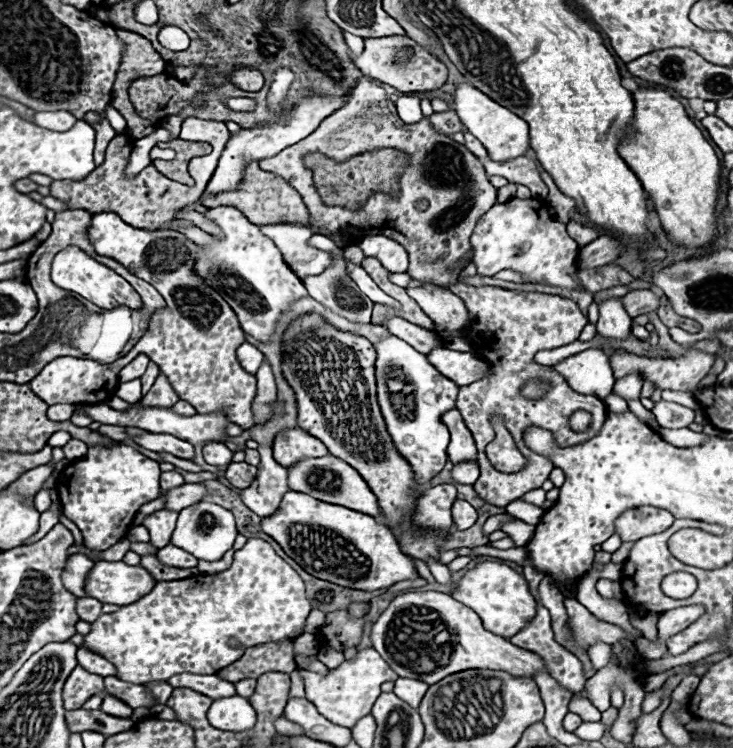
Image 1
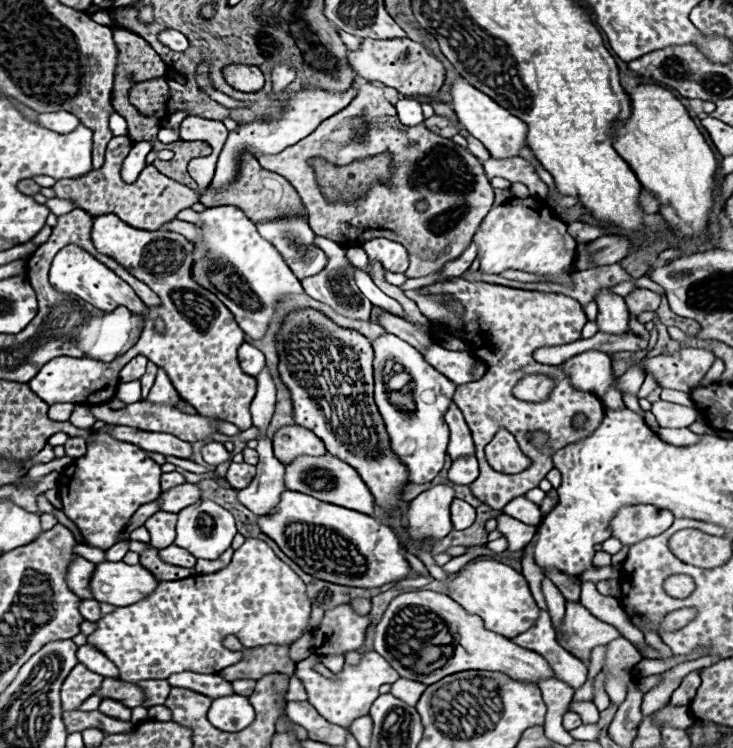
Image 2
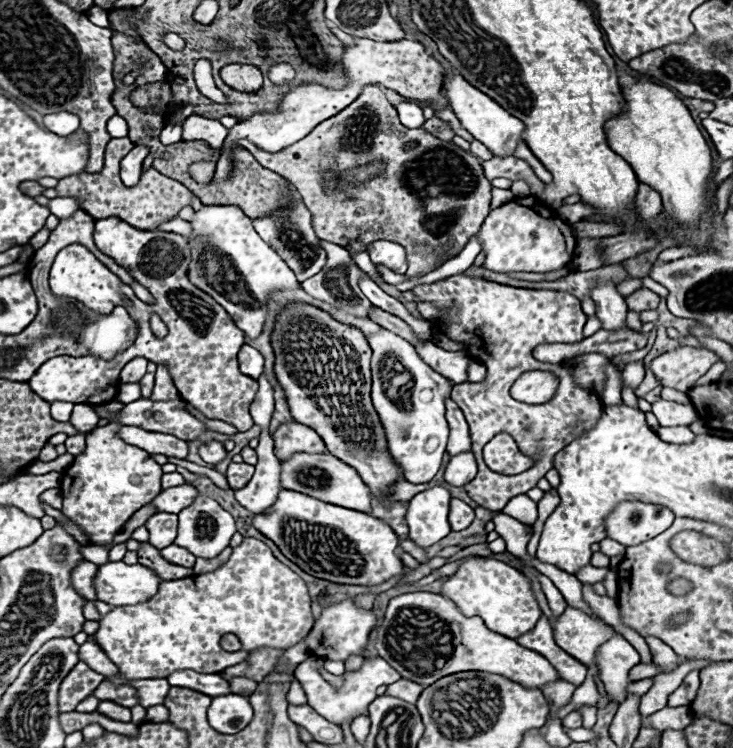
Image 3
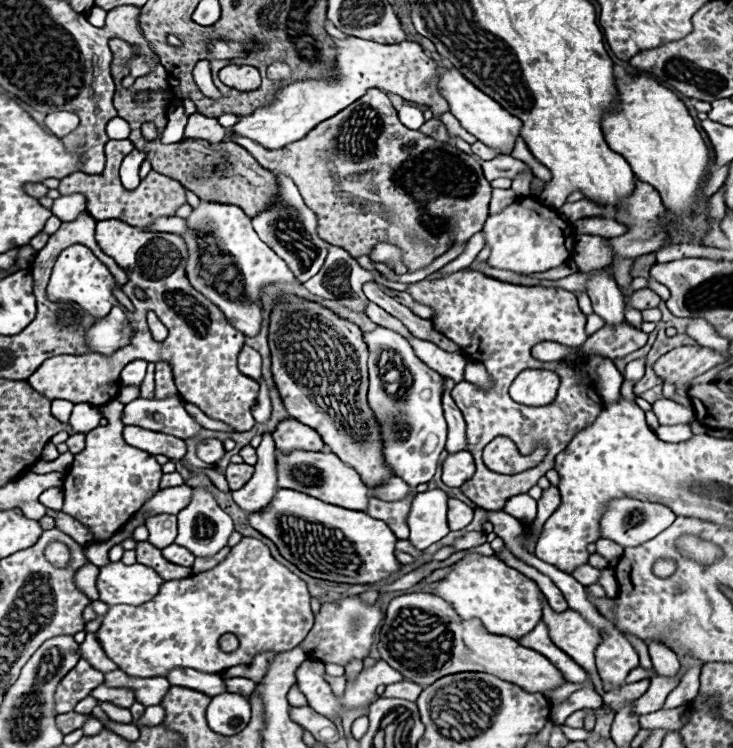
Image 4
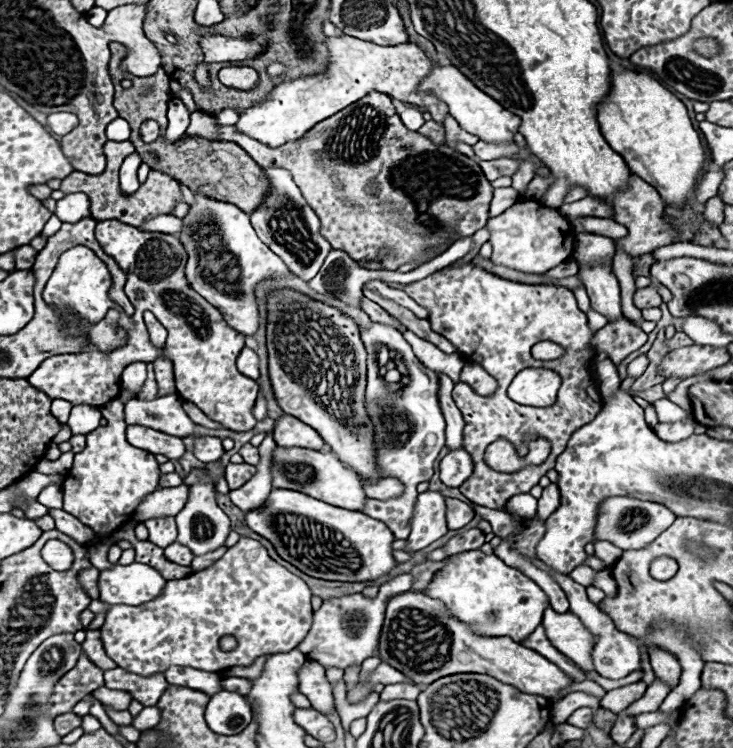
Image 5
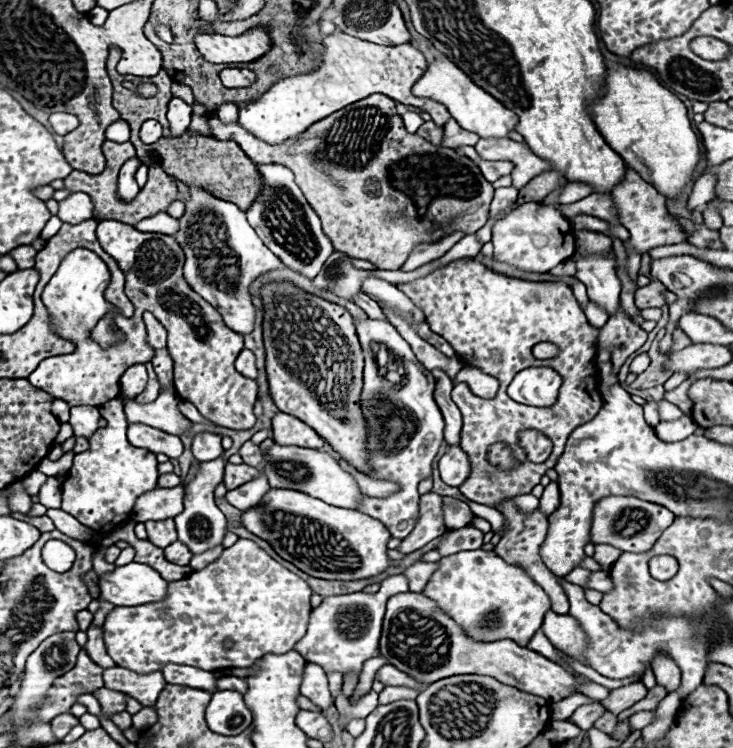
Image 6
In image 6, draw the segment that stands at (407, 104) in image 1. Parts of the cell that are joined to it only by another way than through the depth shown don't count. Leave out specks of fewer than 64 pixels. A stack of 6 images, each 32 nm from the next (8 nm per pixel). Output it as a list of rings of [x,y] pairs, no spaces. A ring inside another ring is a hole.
[[[408,110],[408,112],[404,112],[402,114],[402,120],[404,120],[404,126],[406,126],[406,130],[410,132],[410,134],[414,134],[420,126],[422,126],[422,118],[420,118],[420,114],[418,112],[412,112],[412,110]]]

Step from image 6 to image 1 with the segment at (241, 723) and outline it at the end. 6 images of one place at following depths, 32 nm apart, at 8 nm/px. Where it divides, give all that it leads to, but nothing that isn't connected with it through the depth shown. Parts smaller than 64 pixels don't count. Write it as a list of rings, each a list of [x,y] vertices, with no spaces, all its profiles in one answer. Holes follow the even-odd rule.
[[[230,696],[214,700],[208,710],[208,720],[214,728],[224,732],[244,732],[256,724],[256,712],[248,698]]]

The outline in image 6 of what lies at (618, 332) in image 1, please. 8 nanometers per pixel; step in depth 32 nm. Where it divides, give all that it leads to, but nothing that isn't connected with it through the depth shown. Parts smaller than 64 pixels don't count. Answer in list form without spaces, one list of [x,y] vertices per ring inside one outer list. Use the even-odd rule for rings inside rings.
[[[590,256],[590,258],[572,258],[576,262],[576,278],[586,284],[588,298],[606,310],[608,316],[616,314],[620,308],[620,290],[622,284],[616,276],[614,256]]]

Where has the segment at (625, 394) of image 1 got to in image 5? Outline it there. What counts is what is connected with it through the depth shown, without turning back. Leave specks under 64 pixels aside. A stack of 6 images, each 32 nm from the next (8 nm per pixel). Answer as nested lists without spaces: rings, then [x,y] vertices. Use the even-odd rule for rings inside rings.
[[[638,356],[636,360],[632,360],[632,362],[628,364],[628,376],[634,378],[634,380],[640,378],[640,376],[644,374],[646,366],[648,366],[648,358],[646,358],[646,356]]]

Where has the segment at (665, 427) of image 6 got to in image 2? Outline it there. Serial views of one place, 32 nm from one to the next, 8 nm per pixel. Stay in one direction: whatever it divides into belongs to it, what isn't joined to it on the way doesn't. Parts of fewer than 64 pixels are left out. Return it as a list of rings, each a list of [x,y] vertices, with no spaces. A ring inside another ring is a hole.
[[[660,428],[658,436],[664,442],[674,444],[674,446],[692,446],[692,444],[696,444],[700,440],[700,436],[690,432],[688,428]]]

